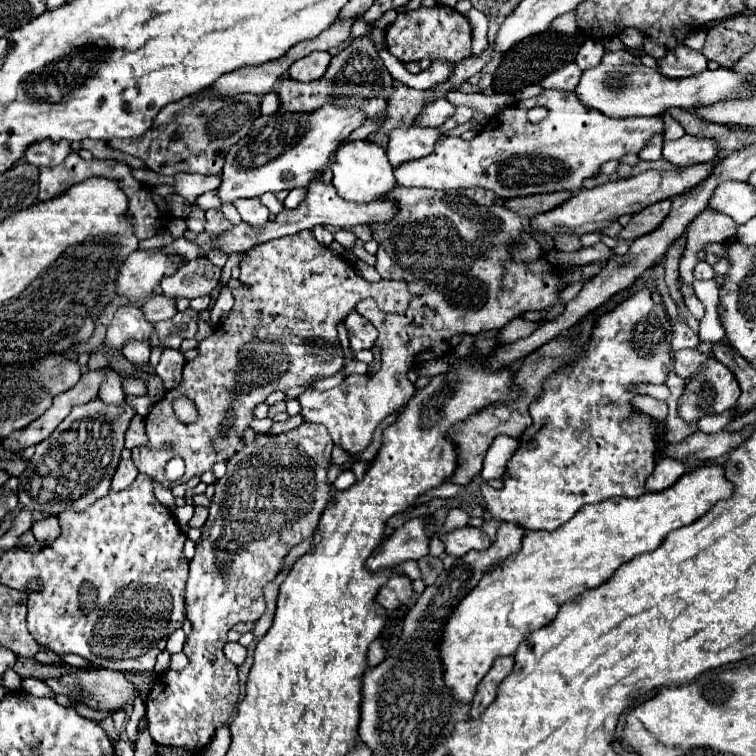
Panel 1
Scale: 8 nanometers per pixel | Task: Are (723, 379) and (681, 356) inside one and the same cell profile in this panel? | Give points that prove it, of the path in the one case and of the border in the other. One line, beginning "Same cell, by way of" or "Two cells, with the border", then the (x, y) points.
Two cells, with the border (686, 379), (689, 379), (691, 378), (691, 376), (693, 376), (693, 374), (698, 373), (700, 367), (710, 357), (712, 357)

